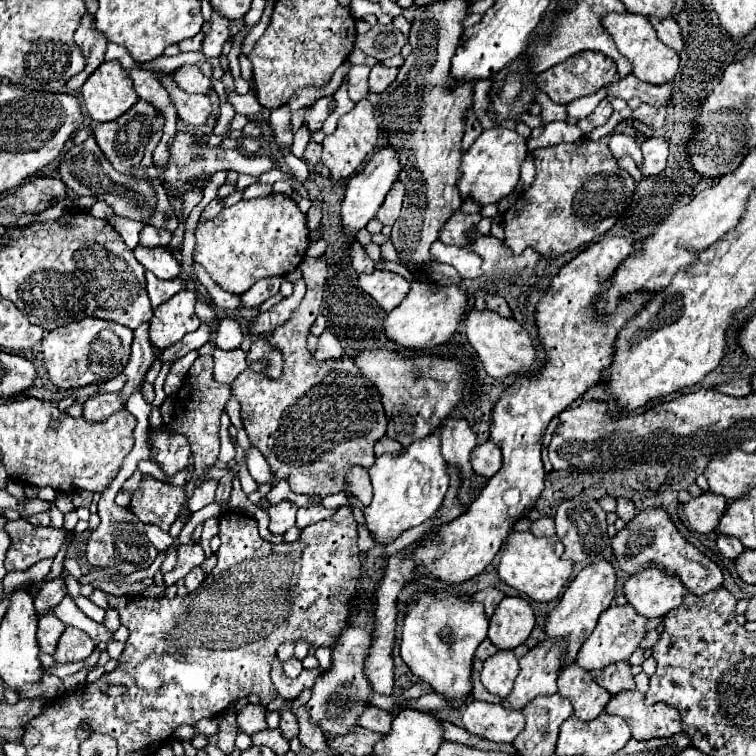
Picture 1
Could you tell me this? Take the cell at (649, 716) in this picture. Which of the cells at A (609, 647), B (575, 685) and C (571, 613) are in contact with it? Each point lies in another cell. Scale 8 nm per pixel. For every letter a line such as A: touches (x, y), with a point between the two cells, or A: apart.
A: apart
B: touches (607, 703)
C: apart

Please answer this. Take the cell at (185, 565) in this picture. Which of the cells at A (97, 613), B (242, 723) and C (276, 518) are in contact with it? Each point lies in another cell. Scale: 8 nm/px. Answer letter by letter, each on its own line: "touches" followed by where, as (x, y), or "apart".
A: apart
B: apart
C: apart

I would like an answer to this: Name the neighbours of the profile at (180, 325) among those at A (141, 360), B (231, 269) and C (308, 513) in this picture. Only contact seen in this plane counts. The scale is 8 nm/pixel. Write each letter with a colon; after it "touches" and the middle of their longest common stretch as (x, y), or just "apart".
A: touches (148, 334)
B: apart
C: apart

